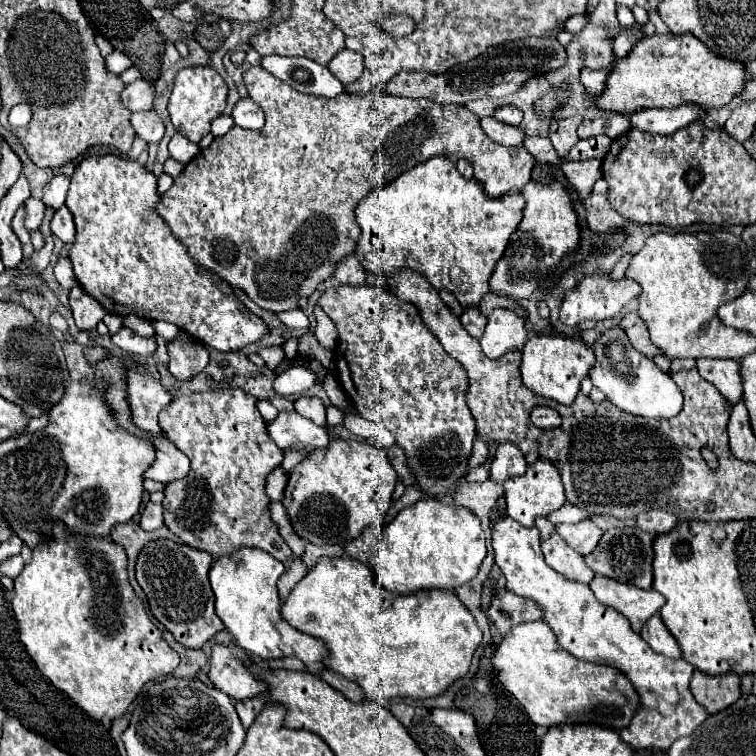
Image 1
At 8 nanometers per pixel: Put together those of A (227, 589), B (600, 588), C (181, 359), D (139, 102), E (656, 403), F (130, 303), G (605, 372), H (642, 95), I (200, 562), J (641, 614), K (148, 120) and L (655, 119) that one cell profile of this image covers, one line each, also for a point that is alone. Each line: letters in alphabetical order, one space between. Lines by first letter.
A
B J
C
D
E G
F
H
I
K
L

